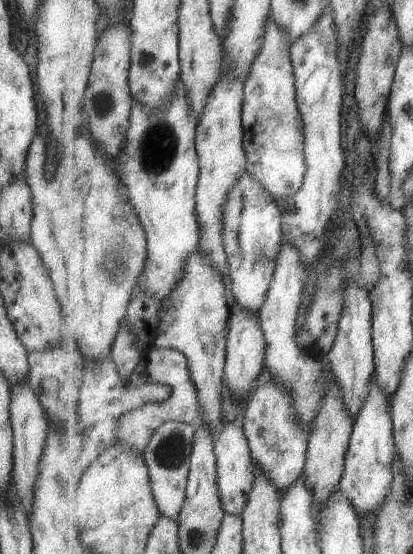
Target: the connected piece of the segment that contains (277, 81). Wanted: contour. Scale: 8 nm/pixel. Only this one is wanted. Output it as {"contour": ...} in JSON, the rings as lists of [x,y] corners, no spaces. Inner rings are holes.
{"contour":[[[272,20],[267,25],[267,36],[263,52],[251,66],[251,73],[245,82],[245,99],[243,106],[243,125],[245,137],[244,150],[247,154],[247,173],[264,187],[276,202],[279,199],[290,199],[303,188],[307,162],[305,157],[305,136],[303,131],[303,114],[297,101],[295,87],[295,66],[291,61],[291,46],[288,35],[279,29]]]}

